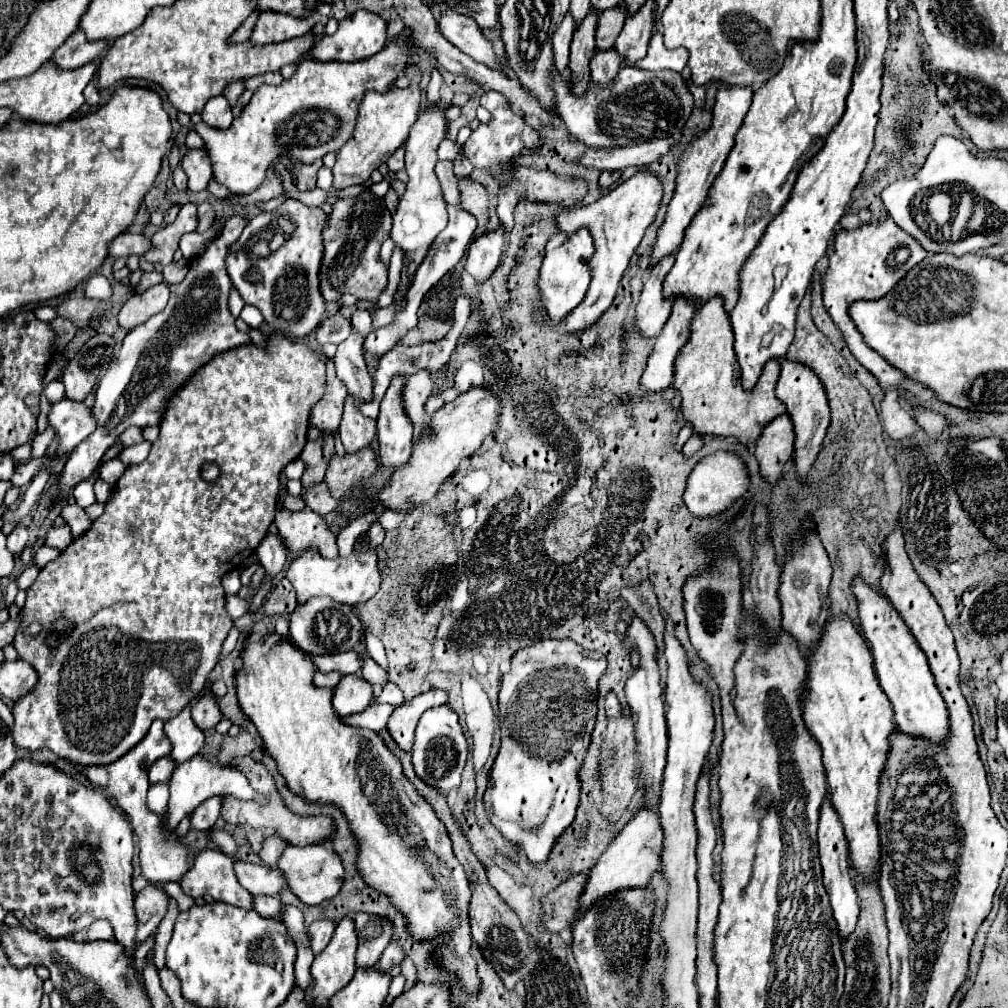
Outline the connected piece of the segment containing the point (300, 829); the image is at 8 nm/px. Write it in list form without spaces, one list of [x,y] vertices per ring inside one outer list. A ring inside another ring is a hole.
[[[237,757],[233,759],[233,763],[229,763],[231,767],[239,769],[251,783],[253,791],[257,793],[257,797],[253,801],[241,801],[241,799],[235,799],[231,795],[223,797],[223,807],[221,807],[221,815],[223,819],[229,823],[229,825],[237,825],[243,829],[247,841],[251,843],[253,851],[259,853],[261,849],[261,843],[263,839],[271,837],[271,835],[277,835],[281,837],[283,841],[291,843],[291,845],[299,845],[299,847],[305,847],[305,845],[313,845],[313,843],[319,843],[323,839],[327,839],[333,831],[333,825],[331,825],[331,819],[327,817],[301,817],[301,815],[295,815],[291,811],[287,811],[283,799],[279,797],[277,789],[275,789],[275,781],[273,777],[269,775],[269,771],[265,769],[265,765],[253,761],[251,757]]]

